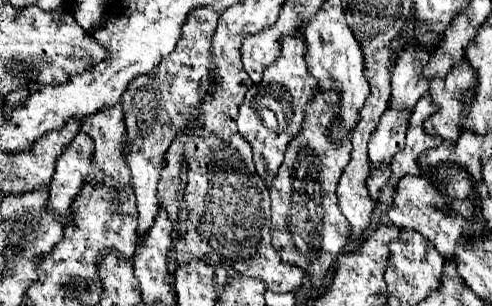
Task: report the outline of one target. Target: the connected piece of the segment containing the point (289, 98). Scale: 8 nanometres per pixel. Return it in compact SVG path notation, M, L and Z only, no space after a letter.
M295 34L281 40L281 58L265 68L263 80L247 90L245 100L239 106L237 126L253 148L255 170L263 182L271 182L277 176L285 150L289 142L301 132L305 110L315 96L313 78L309 78L309 72L305 70L305 58L301 58L301 50L305 50L301 38L303 34Z

